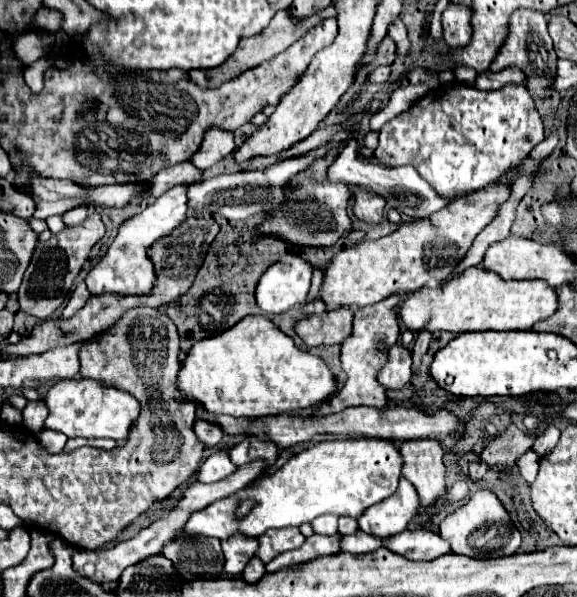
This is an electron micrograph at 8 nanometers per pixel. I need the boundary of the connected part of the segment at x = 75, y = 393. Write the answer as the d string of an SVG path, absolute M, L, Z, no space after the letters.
M76 376L74 380L58 380L44 402L50 410L46 418L46 428L66 434L68 438L112 438L112 440L126 440L134 420L138 418L140 404L128 392L122 392L114 386L104 386L96 380L86 380Z

